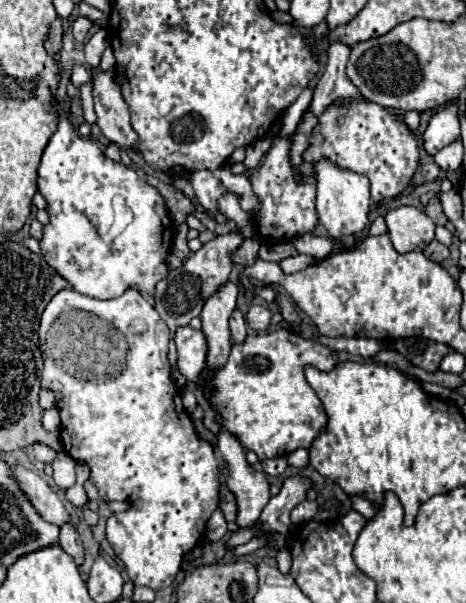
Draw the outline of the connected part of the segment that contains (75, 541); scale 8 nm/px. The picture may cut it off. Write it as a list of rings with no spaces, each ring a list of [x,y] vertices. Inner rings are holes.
[[[63,523],[59,531],[59,545],[75,559],[77,565],[83,563],[83,547],[79,541],[79,535],[71,523]]]

